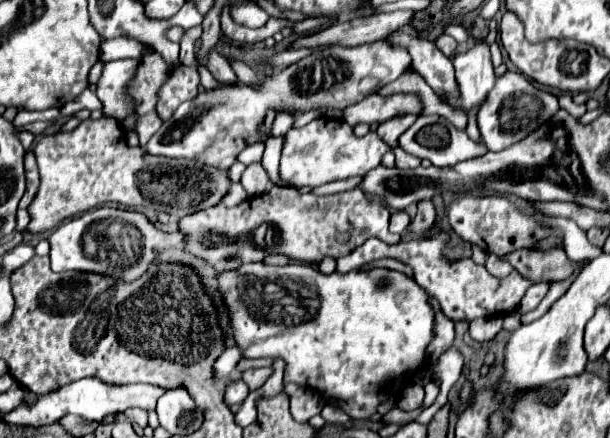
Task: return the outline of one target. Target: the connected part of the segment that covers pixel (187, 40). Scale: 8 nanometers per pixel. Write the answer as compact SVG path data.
M196 26L196 28L186 30L186 34L182 36L182 40L180 40L180 62L182 64L198 66L198 62L194 60L194 46L196 46L196 40L200 38L200 34L202 34L202 28Z

